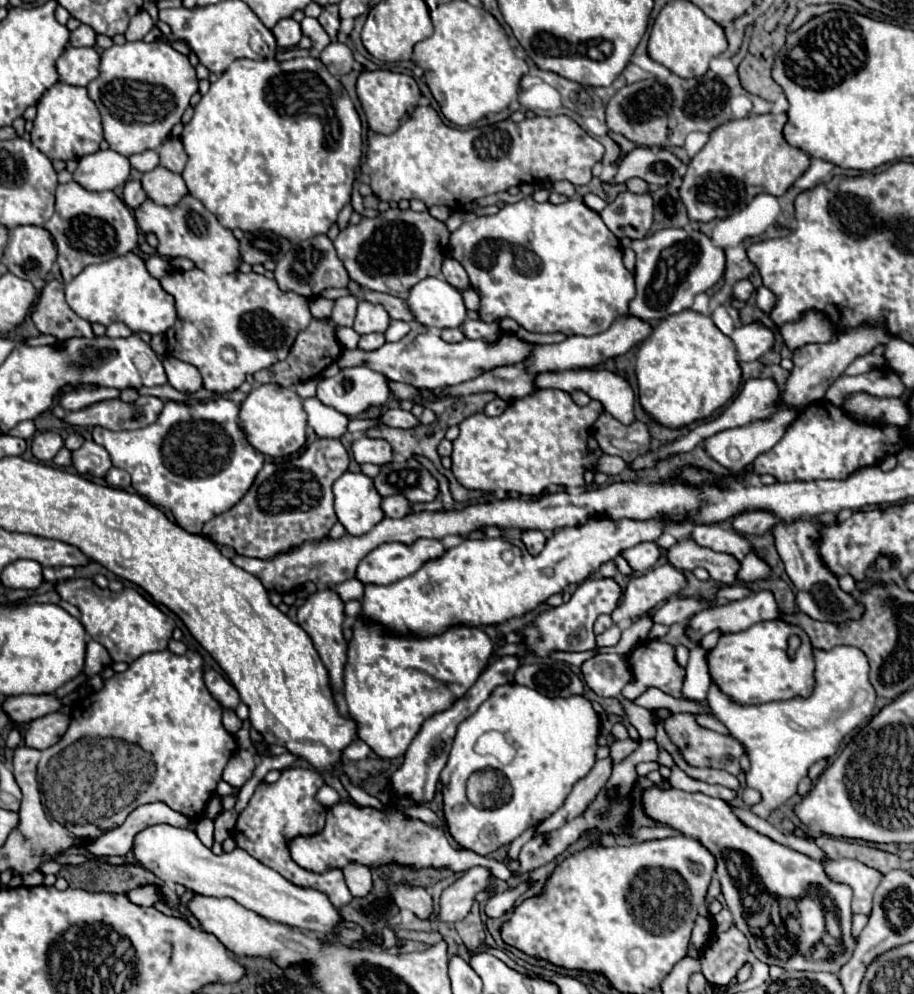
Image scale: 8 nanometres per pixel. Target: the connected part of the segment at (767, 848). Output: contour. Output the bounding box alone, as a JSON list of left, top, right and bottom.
[642,785,856,973]

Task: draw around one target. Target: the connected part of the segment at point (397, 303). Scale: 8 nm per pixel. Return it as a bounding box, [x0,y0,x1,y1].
[348,281,418,323]

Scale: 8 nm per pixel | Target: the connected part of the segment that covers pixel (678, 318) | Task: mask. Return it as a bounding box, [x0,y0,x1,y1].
[636,309,740,427]

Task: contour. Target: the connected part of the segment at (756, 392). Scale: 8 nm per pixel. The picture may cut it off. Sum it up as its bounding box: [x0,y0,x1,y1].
[632,377,782,469]

